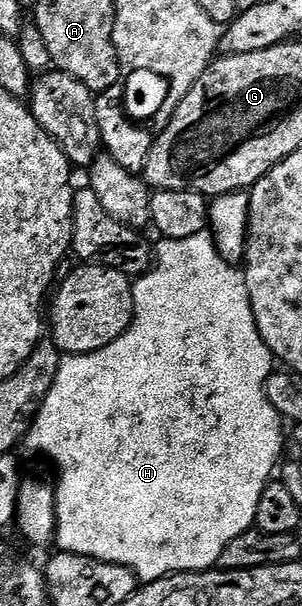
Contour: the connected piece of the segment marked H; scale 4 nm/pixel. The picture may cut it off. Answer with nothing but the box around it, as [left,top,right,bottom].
[28,232,283,583]

